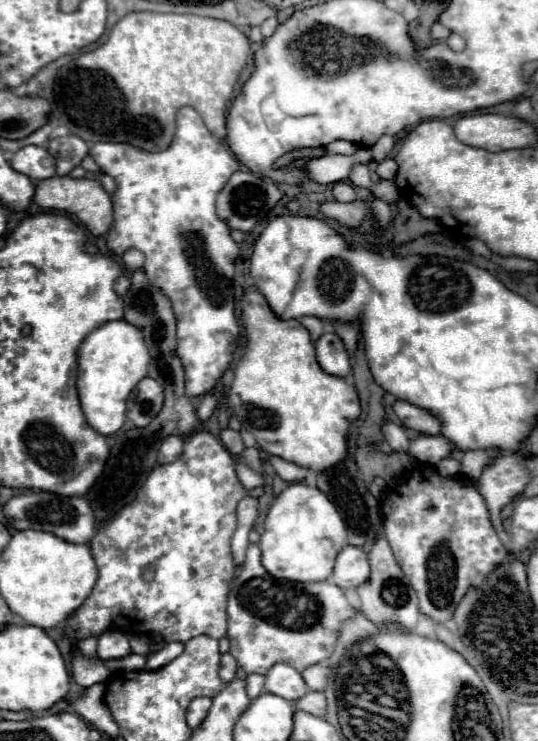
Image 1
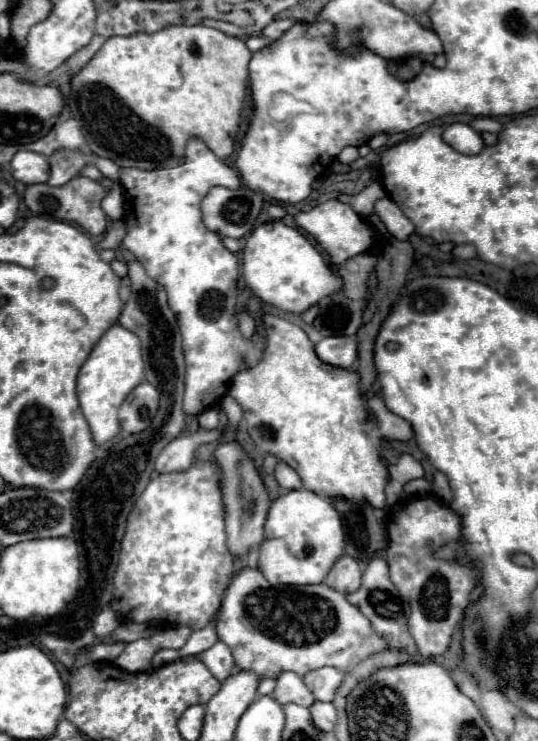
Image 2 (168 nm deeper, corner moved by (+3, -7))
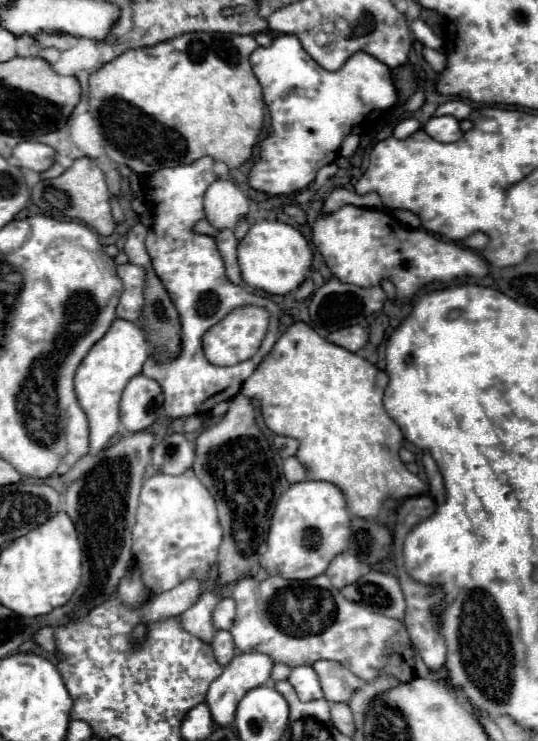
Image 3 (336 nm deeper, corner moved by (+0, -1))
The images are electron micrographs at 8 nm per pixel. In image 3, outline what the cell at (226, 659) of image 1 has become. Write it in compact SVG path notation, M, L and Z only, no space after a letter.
M218 630L214 642L212 642L212 650L214 650L214 656L218 660L220 666L226 666L232 656L234 656L234 640L230 636L230 632L226 630Z

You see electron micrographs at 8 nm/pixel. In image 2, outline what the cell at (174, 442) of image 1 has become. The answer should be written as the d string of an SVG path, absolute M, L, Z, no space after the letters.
M197 430L189 432L189 436L179 436L171 444L163 448L155 462L155 470L159 474L163 472L181 472L187 470L193 464L193 456L199 444L215 442L219 438L219 430Z

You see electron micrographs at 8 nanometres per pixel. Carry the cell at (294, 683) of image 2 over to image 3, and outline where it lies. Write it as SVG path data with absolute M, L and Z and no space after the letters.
M312 666L294 668L288 680L294 686L294 690L296 690L296 694L298 694L298 698L302 702L310 702L310 700L322 698L322 688L318 684L318 674L314 672Z

